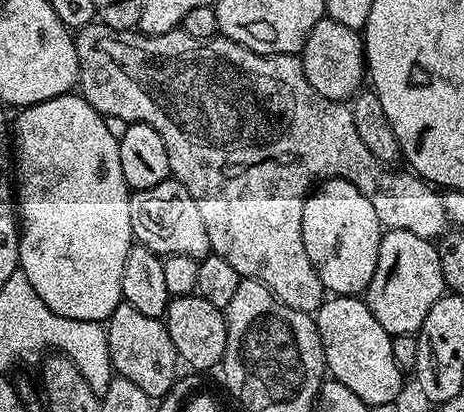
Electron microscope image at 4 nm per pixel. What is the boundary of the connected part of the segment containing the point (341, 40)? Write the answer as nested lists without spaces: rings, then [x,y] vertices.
[[[325,17],[318,22],[316,29],[312,29],[306,46],[300,52],[300,58],[312,89],[324,97],[339,101],[353,100],[363,86],[368,71],[363,36],[348,29],[348,25],[340,25]]]

